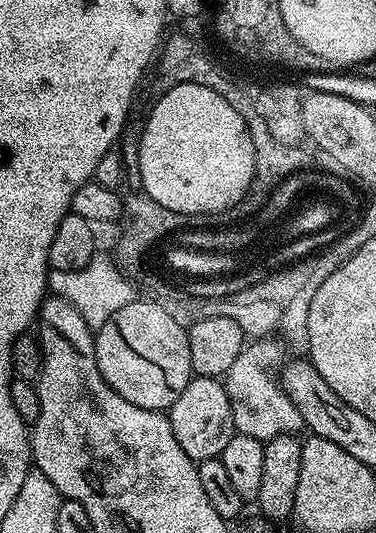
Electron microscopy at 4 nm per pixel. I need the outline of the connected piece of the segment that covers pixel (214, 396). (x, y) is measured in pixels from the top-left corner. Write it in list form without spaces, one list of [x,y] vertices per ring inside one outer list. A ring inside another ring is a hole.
[[[193,377],[186,389],[182,389],[182,394],[178,396],[178,401],[174,401],[167,416],[174,429],[174,437],[178,437],[178,445],[182,445],[185,453],[197,461],[220,458],[222,449],[226,449],[226,444],[236,431],[230,397],[226,397],[226,389],[219,378]]]

